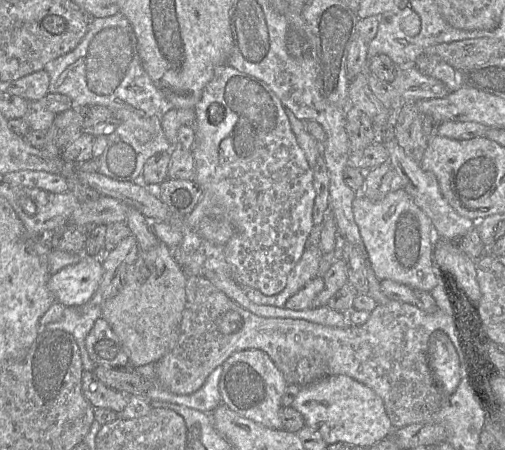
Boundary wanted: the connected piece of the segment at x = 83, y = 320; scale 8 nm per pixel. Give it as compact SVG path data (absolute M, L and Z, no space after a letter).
M101 306L64 307L63 318L60 321L48 323L43 328L47 330L61 329L70 333L78 344L83 369L93 371L97 364L89 357L85 347L85 339L93 328L95 321L101 316Z

